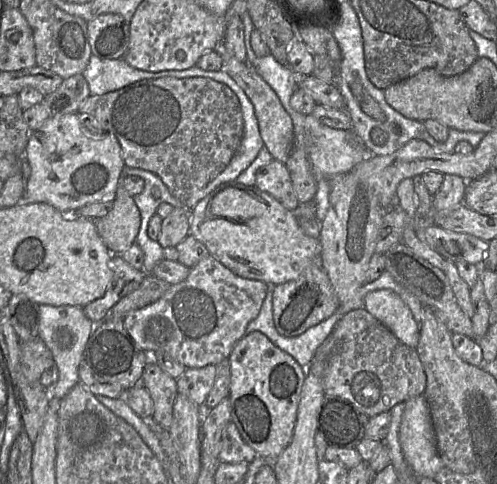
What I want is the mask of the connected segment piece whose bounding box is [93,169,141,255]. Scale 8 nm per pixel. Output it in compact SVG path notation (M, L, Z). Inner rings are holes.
M122 169L113 208L104 217L93 219L100 238L113 255L121 255L136 242L141 224L139 209L122 185L125 176Z

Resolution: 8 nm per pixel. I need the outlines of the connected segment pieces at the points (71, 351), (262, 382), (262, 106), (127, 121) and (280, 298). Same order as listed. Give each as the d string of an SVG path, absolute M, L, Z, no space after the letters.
M41 304L38 307L39 313L39 333L38 337L45 343L52 353L54 365L58 369L58 380L55 383L54 377L52 377L53 384L49 387L44 387L49 391L51 398L62 399L75 385L79 383L78 368L82 361L83 352L85 346L89 340L89 337L94 328L94 322L92 322L83 311L83 307L62 305L53 306Z
M260 331L246 334L237 341L228 360L231 422L257 456L274 461L292 440L306 368Z
M223 40L218 43L214 50L218 52L222 58L223 69L244 90L252 102L264 145L275 160L286 163L293 148L294 130L292 119L284 109L279 97L248 61L239 61L228 53Z
M206 77L140 80L113 92L90 95L77 113L92 117L92 122L117 138L126 167L156 174L171 195L179 200L187 199L224 171L244 134L243 114L237 95L226 84Z
M320 254L319 260L309 265L297 279L274 287L272 294L274 325L280 335L296 337L329 318L337 311L339 305L329 277L321 266Z

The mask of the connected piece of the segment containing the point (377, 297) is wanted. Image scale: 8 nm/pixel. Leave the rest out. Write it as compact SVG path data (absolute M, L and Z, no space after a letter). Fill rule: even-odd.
M389 289L372 291L364 299L364 309L402 343L411 348L417 347L420 339L419 325L397 293Z

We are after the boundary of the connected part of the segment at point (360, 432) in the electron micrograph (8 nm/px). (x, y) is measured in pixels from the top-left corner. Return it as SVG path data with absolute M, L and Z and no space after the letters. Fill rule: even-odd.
M326 395L319 416L319 429L323 431L328 446L355 448L365 436L369 418L369 416L358 411L348 401Z

